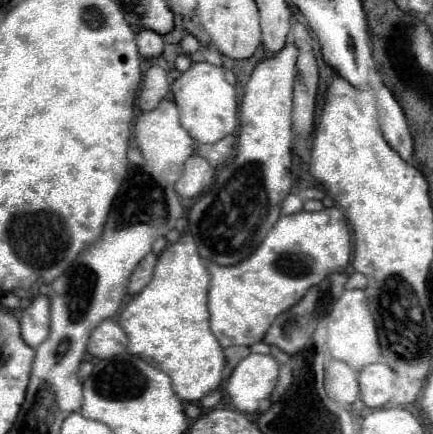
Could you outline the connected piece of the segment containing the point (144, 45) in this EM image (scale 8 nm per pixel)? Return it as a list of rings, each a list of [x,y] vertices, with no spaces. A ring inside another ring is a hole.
[[[141,28],[137,34],[137,48],[143,60],[151,60],[151,58],[159,58],[163,54],[163,36]]]

